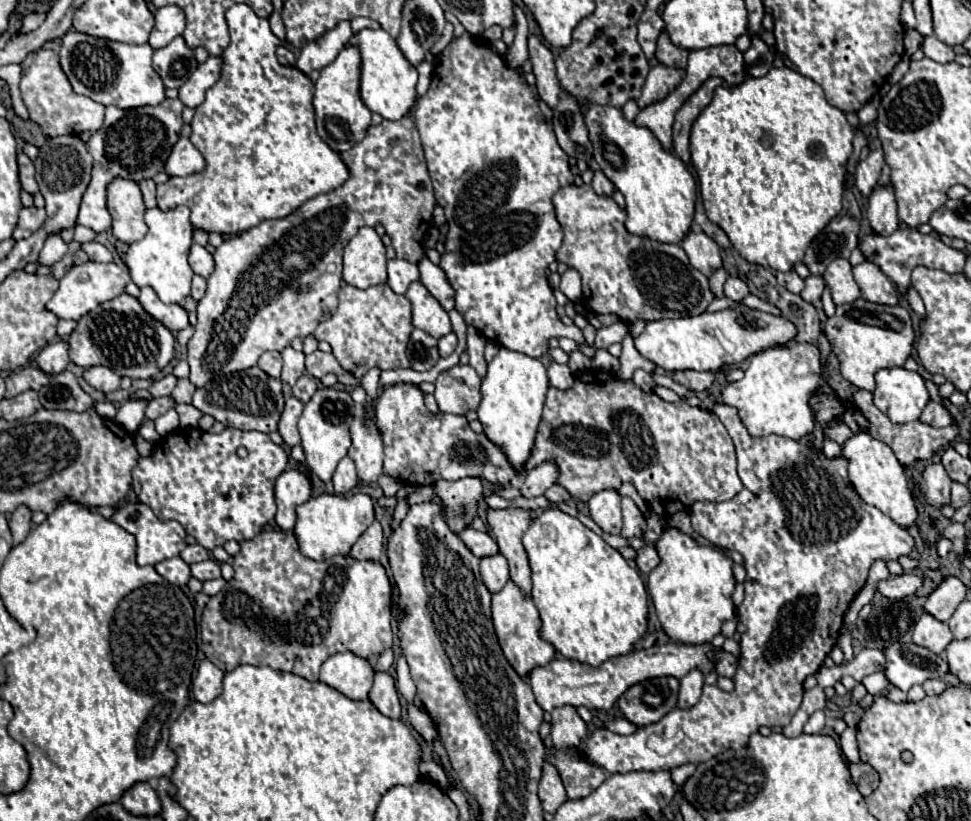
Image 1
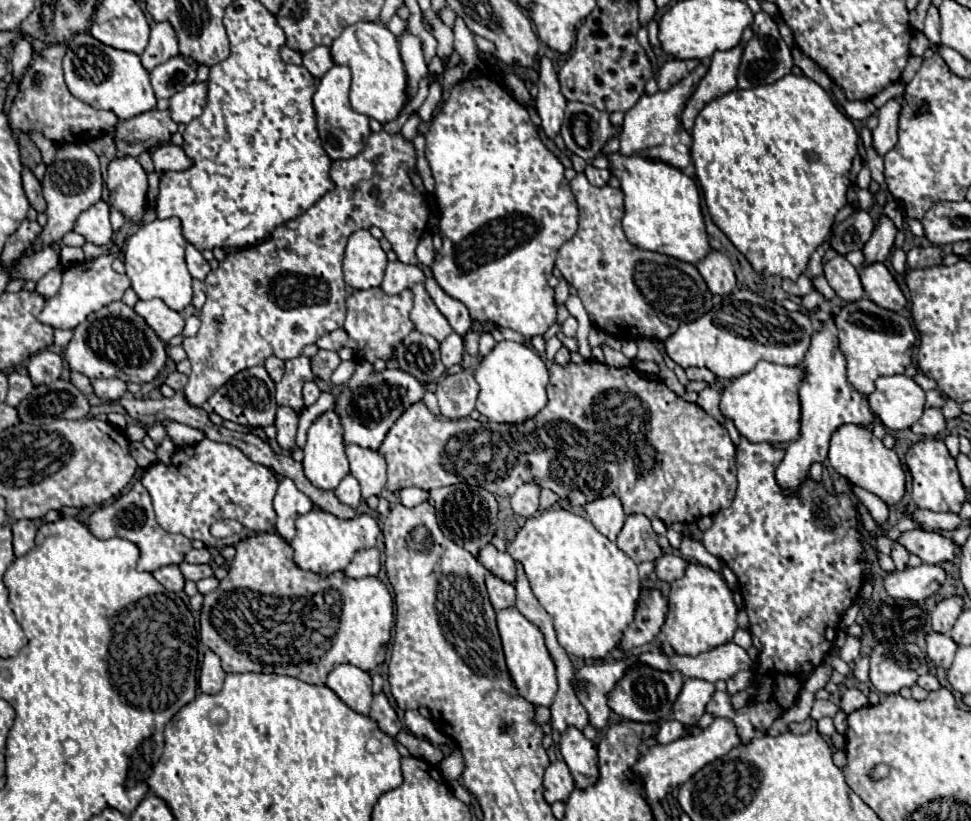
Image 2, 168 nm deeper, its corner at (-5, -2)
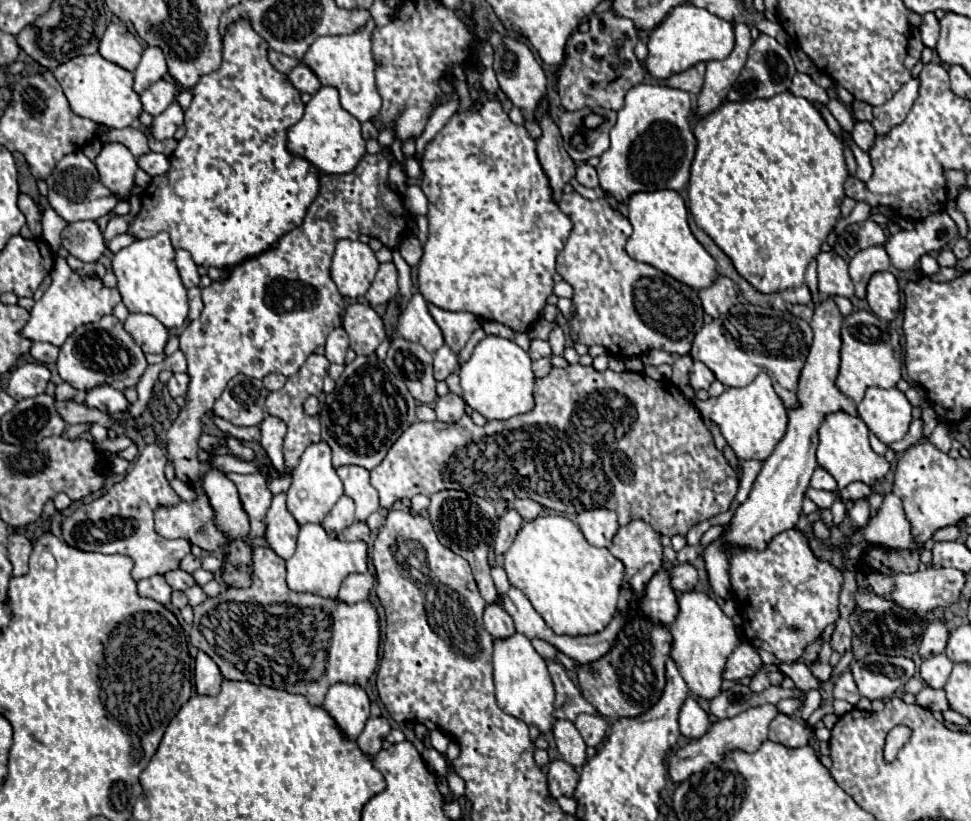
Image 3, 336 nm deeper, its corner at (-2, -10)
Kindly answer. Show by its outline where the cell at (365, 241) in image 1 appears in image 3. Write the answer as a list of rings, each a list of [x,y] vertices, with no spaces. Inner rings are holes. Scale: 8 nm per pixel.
[[[340,240],[336,244],[332,260],[332,280],[336,282],[342,296],[352,300],[364,298],[368,284],[372,284],[380,262],[372,248],[360,240]]]

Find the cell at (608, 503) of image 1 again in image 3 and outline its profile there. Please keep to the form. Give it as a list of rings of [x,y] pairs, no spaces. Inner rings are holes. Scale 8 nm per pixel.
[[[596,508],[596,510],[586,510],[578,514],[578,526],[584,534],[584,538],[592,546],[604,546],[608,548],[614,534],[618,532],[618,518],[616,512],[608,508]]]

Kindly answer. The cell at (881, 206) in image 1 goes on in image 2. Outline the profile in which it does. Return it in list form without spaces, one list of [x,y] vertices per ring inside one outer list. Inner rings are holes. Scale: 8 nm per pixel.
[[[883,216],[879,226],[875,228],[875,232],[871,234],[869,242],[863,248],[863,256],[865,256],[863,266],[873,264],[873,262],[885,262],[893,252],[895,234],[897,234],[895,224],[887,216]]]

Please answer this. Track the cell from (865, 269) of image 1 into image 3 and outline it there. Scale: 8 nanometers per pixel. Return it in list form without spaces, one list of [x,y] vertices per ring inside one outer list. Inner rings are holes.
[[[876,272],[868,282],[866,302],[878,318],[894,320],[900,312],[900,290],[896,278],[890,272]]]

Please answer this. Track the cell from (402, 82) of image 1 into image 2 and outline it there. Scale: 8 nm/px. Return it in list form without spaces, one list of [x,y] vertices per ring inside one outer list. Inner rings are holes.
[[[359,22],[347,26],[341,36],[337,36],[331,46],[331,58],[339,66],[349,66],[351,70],[351,94],[349,102],[355,112],[383,122],[395,120],[407,100],[407,76],[399,56],[399,42],[383,24]]]

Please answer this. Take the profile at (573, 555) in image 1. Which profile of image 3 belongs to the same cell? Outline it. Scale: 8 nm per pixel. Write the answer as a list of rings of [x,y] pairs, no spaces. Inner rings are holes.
[[[548,514],[524,522],[516,540],[504,554],[504,568],[510,584],[518,586],[528,596],[534,610],[558,636],[590,636],[602,632],[616,614],[618,592],[624,582],[624,564],[612,556],[608,548],[596,548],[588,544],[578,524],[566,516]]]

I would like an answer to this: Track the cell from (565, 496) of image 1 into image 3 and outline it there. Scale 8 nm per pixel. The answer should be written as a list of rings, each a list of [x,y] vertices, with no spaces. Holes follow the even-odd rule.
[[[526,498],[526,500],[512,500],[508,506],[518,510],[524,520],[534,520],[536,516],[540,516],[544,512],[544,506],[538,504],[536,500],[530,500],[530,498]]]

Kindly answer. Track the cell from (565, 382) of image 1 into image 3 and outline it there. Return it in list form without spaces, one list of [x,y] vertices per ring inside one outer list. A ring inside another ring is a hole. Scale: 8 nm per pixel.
[[[556,326],[550,334],[550,346],[552,346],[552,354],[554,356],[564,356],[564,334],[562,334],[562,328]]]

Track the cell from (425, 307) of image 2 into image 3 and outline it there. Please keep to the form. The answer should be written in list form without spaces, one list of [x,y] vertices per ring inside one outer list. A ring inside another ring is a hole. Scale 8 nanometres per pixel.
[[[414,292],[408,302],[408,308],[400,314],[398,332],[408,342],[422,344],[428,352],[436,352],[444,344],[444,336],[434,318],[430,316],[426,300],[420,292]]]

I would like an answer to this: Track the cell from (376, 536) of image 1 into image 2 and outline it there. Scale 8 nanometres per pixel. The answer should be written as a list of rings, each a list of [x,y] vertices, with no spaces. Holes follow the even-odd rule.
[[[369,548],[363,552],[357,552],[353,562],[345,568],[347,578],[365,578],[365,576],[377,576],[379,574],[379,550],[377,548]]]

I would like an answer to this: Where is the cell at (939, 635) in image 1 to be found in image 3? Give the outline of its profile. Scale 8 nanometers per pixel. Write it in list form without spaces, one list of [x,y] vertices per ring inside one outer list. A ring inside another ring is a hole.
[[[936,654],[936,656],[930,656],[928,660],[922,662],[920,666],[920,676],[922,680],[932,686],[932,688],[944,688],[950,672],[952,672],[952,660],[948,660],[948,656],[944,654]]]

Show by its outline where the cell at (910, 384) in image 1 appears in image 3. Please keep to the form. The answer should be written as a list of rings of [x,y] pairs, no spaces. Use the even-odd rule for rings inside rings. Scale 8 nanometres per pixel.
[[[874,386],[866,390],[858,414],[884,444],[892,444],[906,436],[912,422],[912,404],[898,388]]]

